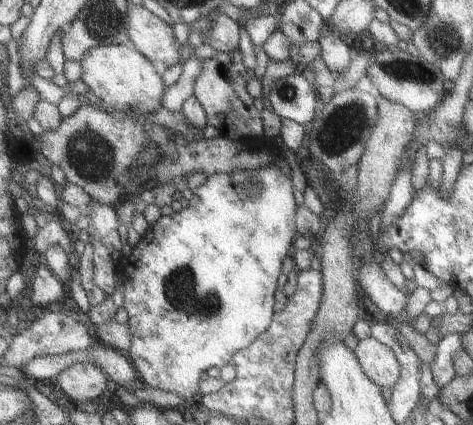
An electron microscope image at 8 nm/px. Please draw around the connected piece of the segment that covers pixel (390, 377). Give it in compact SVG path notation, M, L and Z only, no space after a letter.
M370 336L357 342L354 354L365 375L376 386L392 388L397 383L400 367L391 348Z

